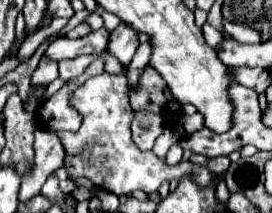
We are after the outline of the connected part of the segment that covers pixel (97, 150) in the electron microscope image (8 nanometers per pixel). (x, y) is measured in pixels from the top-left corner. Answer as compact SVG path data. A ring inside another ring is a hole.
M103 72L101 76L89 78L73 94L73 106L83 116L83 126L77 134L59 134L61 144L65 146L65 168L71 180L89 178L97 188L113 192L117 196L131 194L133 190L157 192L163 182L173 178L181 180L185 174L193 176L197 186L209 186L215 176L209 168L181 161L177 166L169 166L165 160L157 158L155 152L141 152L131 140L131 120L133 108L129 106L127 96L127 76L113 76Z

